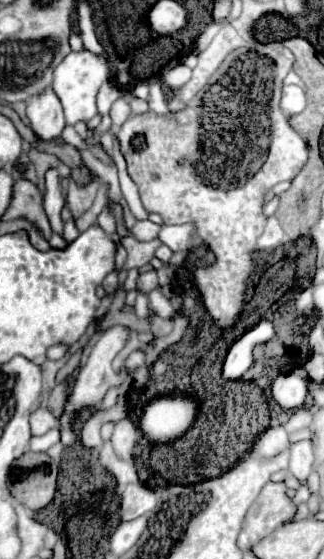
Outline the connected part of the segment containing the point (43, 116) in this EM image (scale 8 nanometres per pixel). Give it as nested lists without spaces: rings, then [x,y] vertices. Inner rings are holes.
[[[45,89],[27,103],[27,117],[37,141],[53,141],[65,127],[61,103],[51,89]]]

